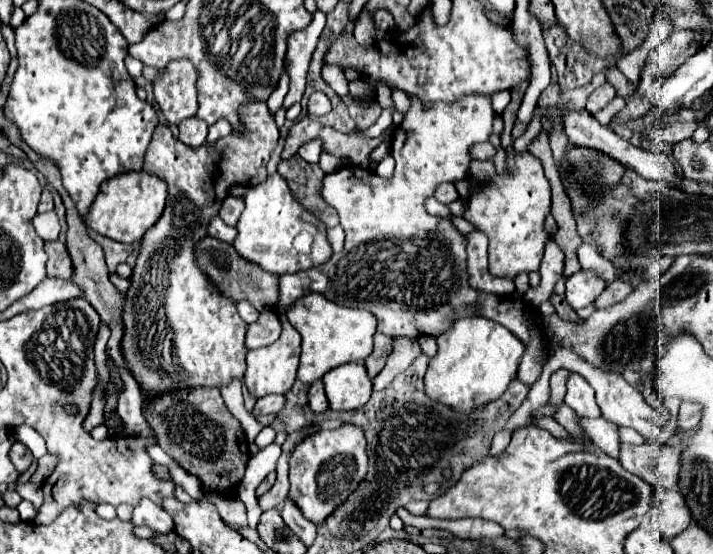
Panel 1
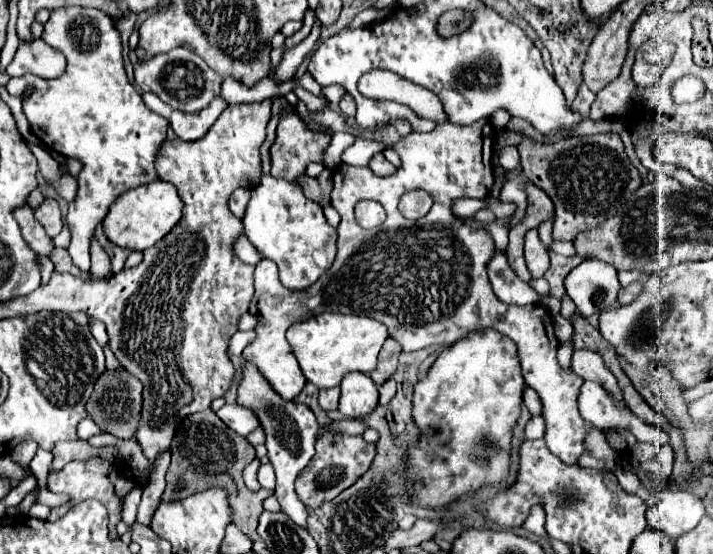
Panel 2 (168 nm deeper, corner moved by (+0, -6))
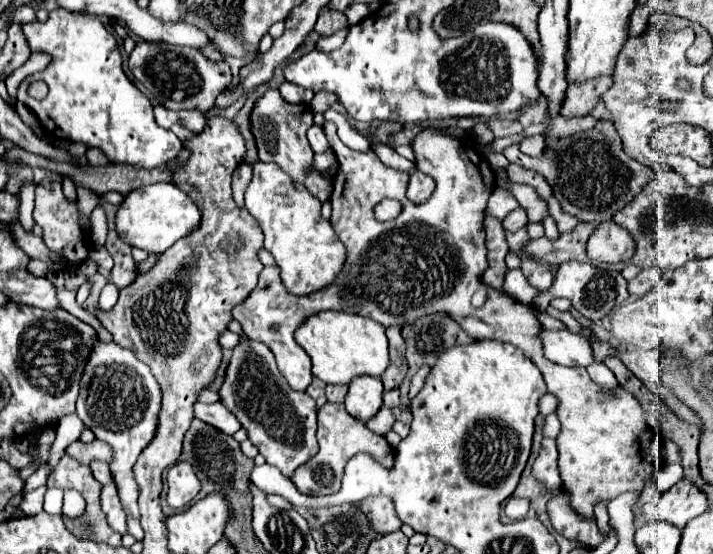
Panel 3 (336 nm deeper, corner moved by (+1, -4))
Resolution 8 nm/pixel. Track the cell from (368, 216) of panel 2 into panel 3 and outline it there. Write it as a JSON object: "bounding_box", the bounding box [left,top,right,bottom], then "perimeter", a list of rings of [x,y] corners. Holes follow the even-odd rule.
{"bounding_box":[374,199,400,221],"perimeter":[[[384,199],[374,207],[374,215],[378,221],[390,221],[400,215],[400,203],[396,203],[394,199]]]}

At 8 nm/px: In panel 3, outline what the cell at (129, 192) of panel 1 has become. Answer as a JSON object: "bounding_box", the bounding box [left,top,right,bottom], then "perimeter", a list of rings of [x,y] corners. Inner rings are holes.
{"bounding_box":[116,183,200,255],"perimeter":[[[156,183],[130,191],[124,197],[116,213],[116,231],[124,243],[158,255],[174,241],[188,235],[198,225],[198,221],[200,211],[186,193],[182,193],[174,183]]]}

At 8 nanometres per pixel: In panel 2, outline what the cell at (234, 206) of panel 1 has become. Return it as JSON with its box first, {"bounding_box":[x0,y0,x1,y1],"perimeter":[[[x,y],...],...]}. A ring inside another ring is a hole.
{"bounding_box":[229,189,251,217],"perimeter":[[[235,189],[229,197],[229,209],[235,217],[243,217],[245,215],[245,207],[247,207],[247,201],[249,201],[249,195],[251,191],[249,189]]]}

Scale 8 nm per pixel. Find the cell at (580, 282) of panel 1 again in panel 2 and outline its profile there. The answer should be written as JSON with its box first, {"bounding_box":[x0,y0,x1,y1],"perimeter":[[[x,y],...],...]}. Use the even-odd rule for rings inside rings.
{"bounding_box":[565,261,617,317],"perimeter":[[[581,261],[565,277],[565,291],[583,317],[599,315],[617,305],[617,271],[603,261]]]}

